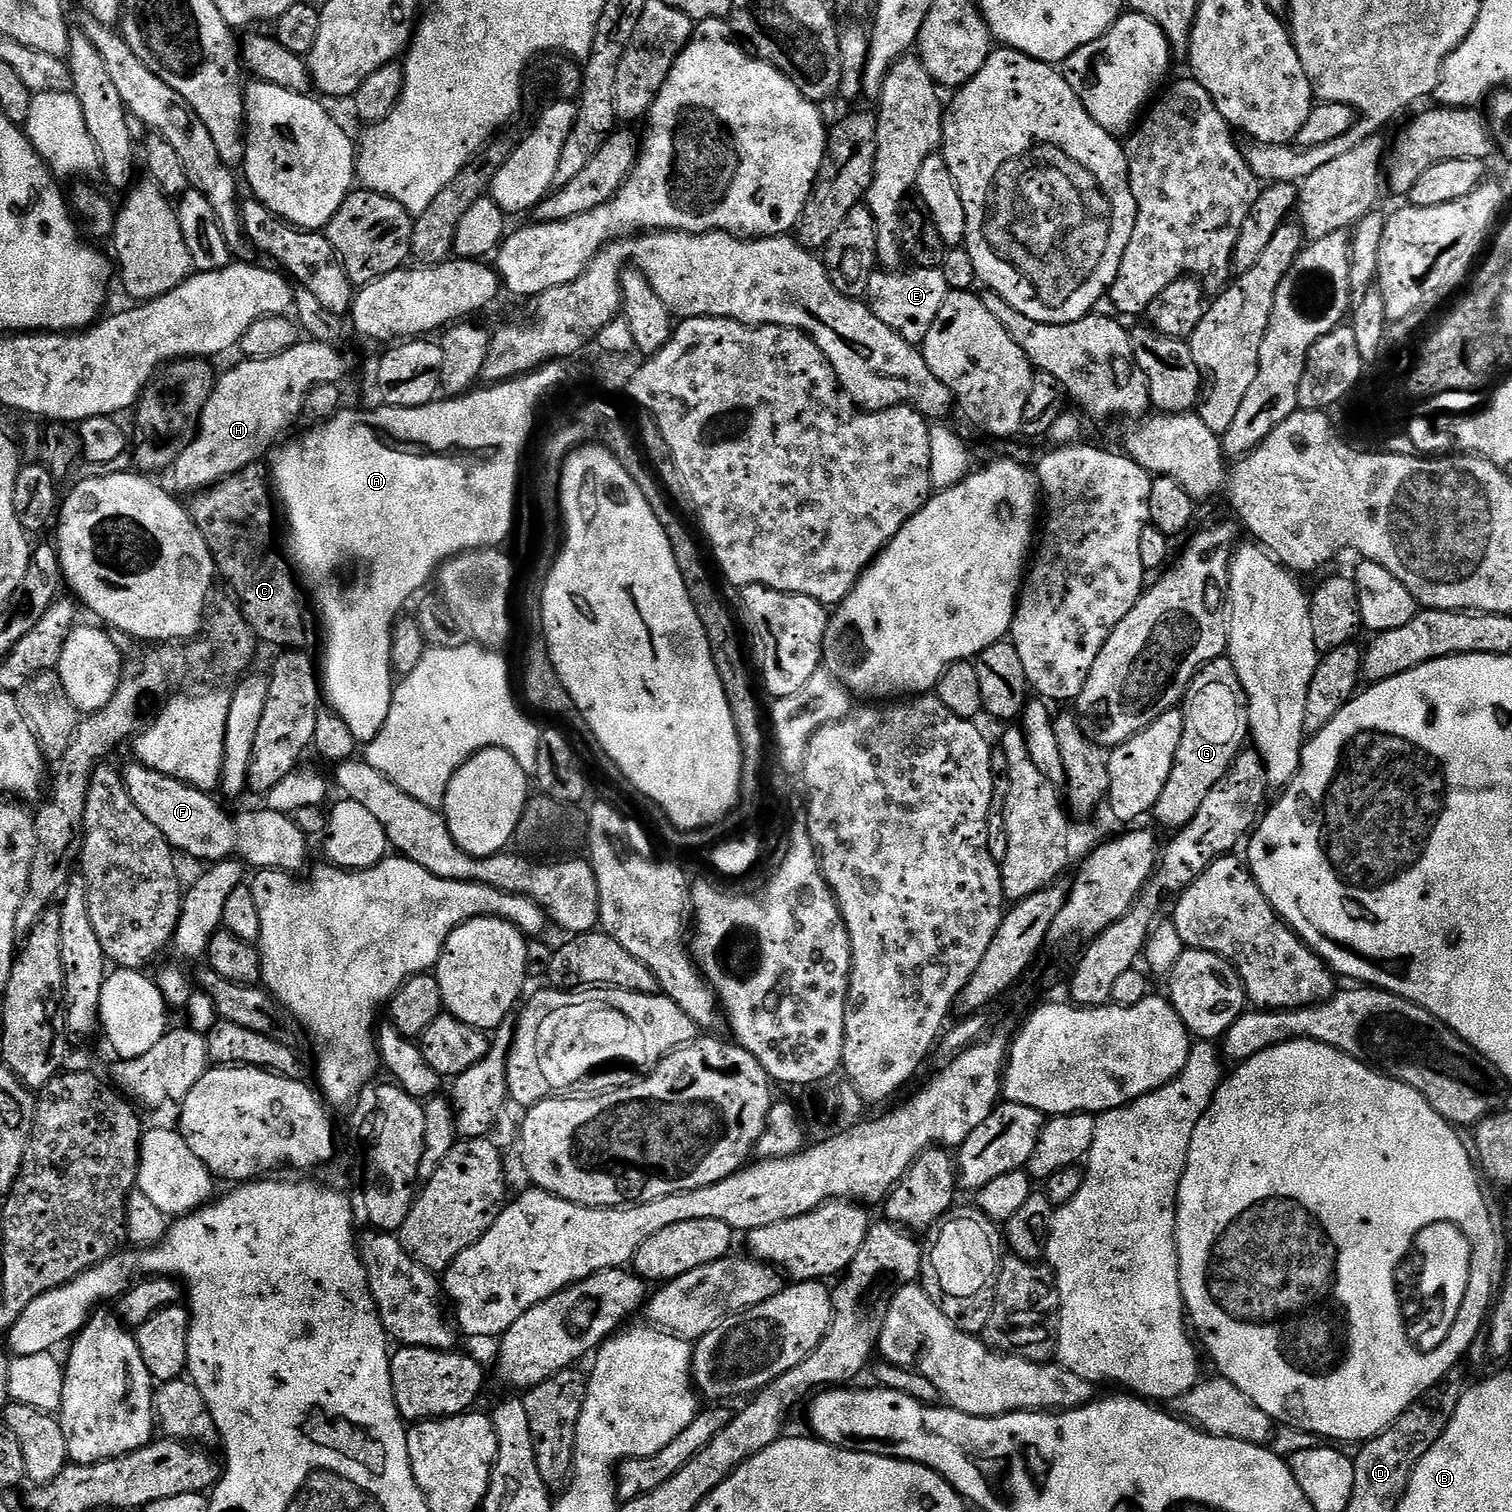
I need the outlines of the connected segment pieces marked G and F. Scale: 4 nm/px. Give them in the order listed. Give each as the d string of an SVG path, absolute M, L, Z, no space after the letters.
M1226 658L1212 660L1196 673L1184 695L1182 711L1182 742L1178 742L1178 754L1174 754L1174 766L1170 766L1166 787L1150 813L1151 819L1169 828L1172 834L1186 827L1194 814L1198 814L1206 794L1210 794L1210 790L1222 782L1250 736L1246 690L1238 678L1238 670L1234 670Z
M132 762L128 769L125 767L122 775L126 782L126 790L130 790L130 798L134 798L134 806L138 806L138 810L142 810L142 814L146 814L146 818L150 818L150 822L154 822L158 830L162 830L162 838L166 838L168 845L177 853L185 852L196 860L208 860L204 862L239 858L252 870L275 870L289 874L303 873L300 871L304 867L305 869L309 867L309 837L305 836L291 815L262 810L262 812L240 812L237 816L231 816L215 800L215 795L158 773L157 770L148 769L139 762Z

